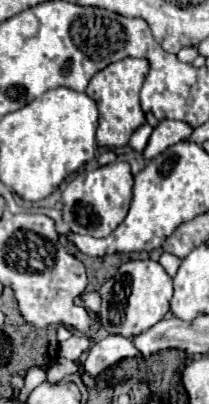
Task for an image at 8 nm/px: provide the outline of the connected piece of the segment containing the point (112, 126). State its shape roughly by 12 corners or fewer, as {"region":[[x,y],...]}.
{"region":[[124,58],[100,70],[86,94],[98,104],[96,140],[126,146],[146,122],[140,88],[150,64]]}

